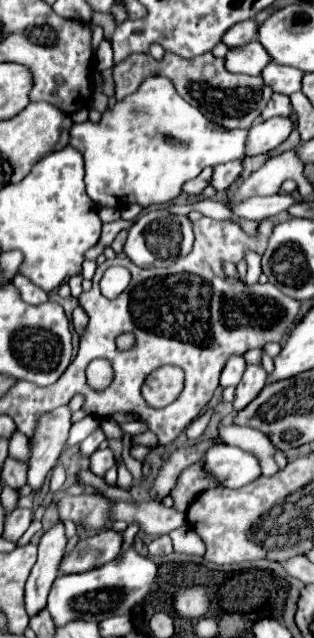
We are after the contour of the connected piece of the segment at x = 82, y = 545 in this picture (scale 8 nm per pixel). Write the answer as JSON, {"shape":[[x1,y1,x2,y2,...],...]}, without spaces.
{"shape":[[112,529,80,539,70,553,64,553,58,565,58,573,68,575,98,569,104,563,112,561,120,553,120,547,122,547,122,533,116,533]]}

